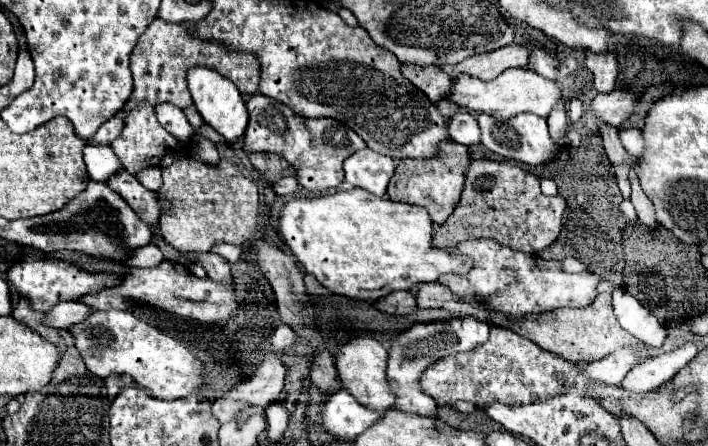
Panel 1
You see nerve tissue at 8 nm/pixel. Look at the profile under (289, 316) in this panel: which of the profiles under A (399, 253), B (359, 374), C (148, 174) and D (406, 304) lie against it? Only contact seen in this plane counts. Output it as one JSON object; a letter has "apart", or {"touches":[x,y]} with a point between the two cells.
{"A":{"touches":[297,262]},"B":{"touches":[337,371]},"C":{"touches":[161,181]},"D":"apart"}

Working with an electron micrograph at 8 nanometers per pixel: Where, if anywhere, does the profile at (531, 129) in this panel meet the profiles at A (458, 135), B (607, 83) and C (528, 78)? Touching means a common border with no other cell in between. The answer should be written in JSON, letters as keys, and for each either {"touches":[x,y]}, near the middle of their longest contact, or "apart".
{"A":{"touches":[479,127]},"B":"apart","C":{"touches":[512,116]}}

